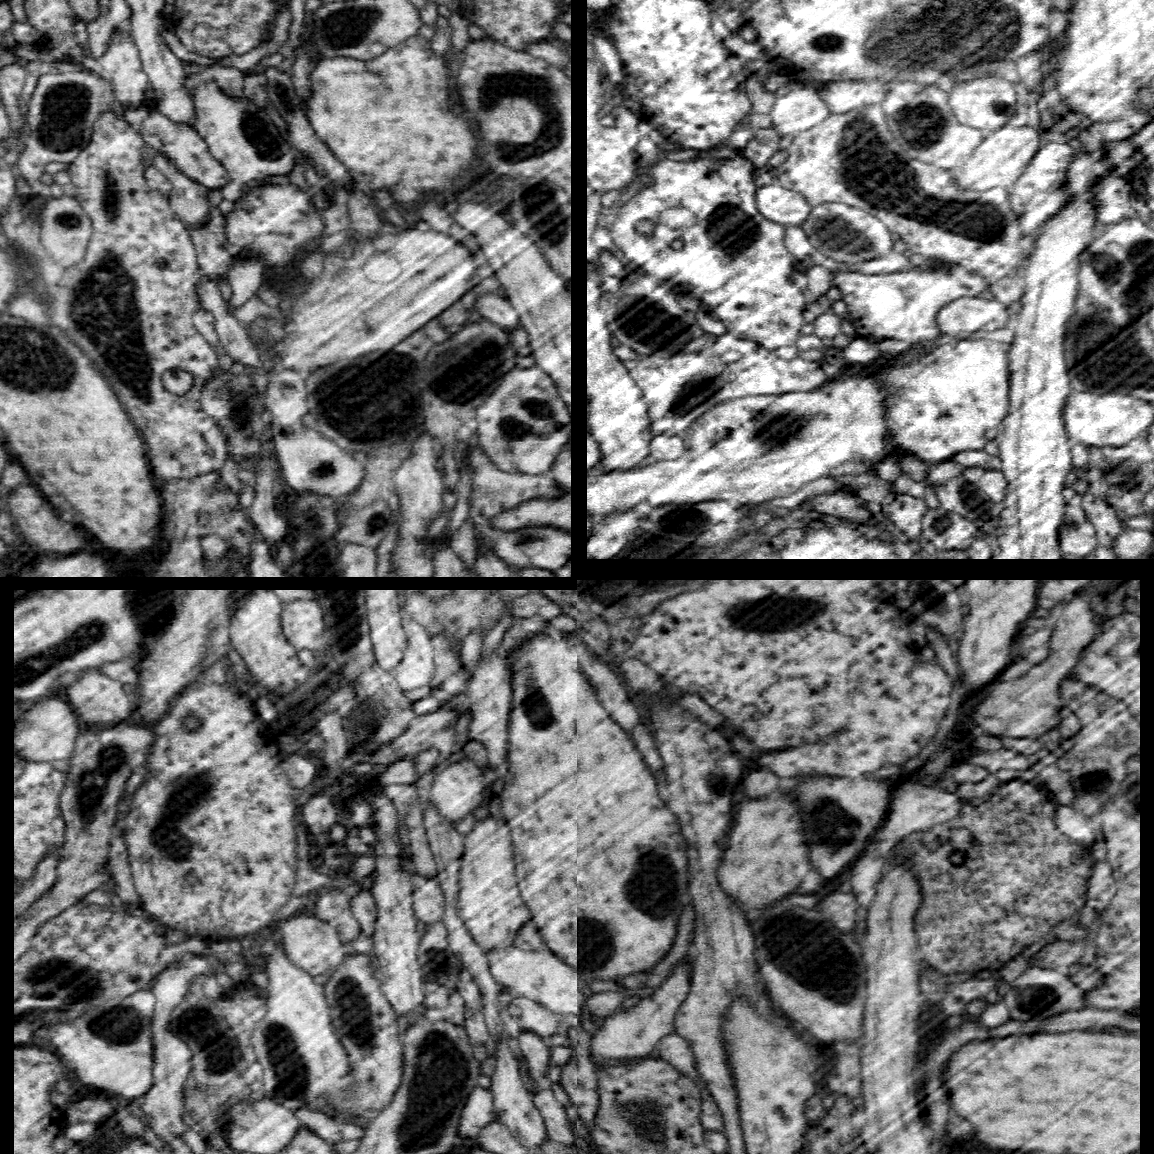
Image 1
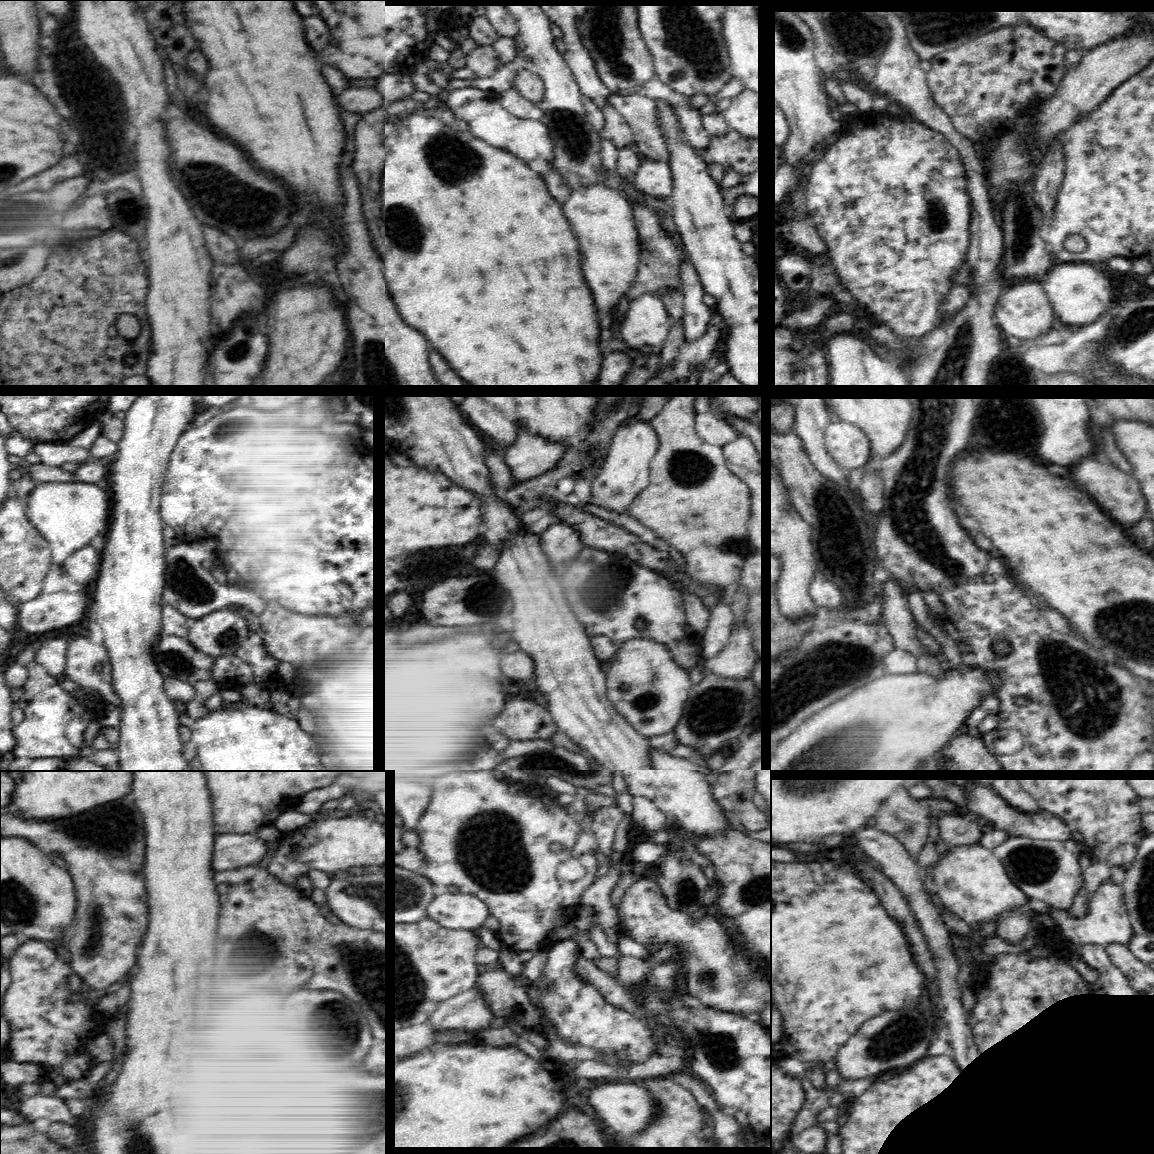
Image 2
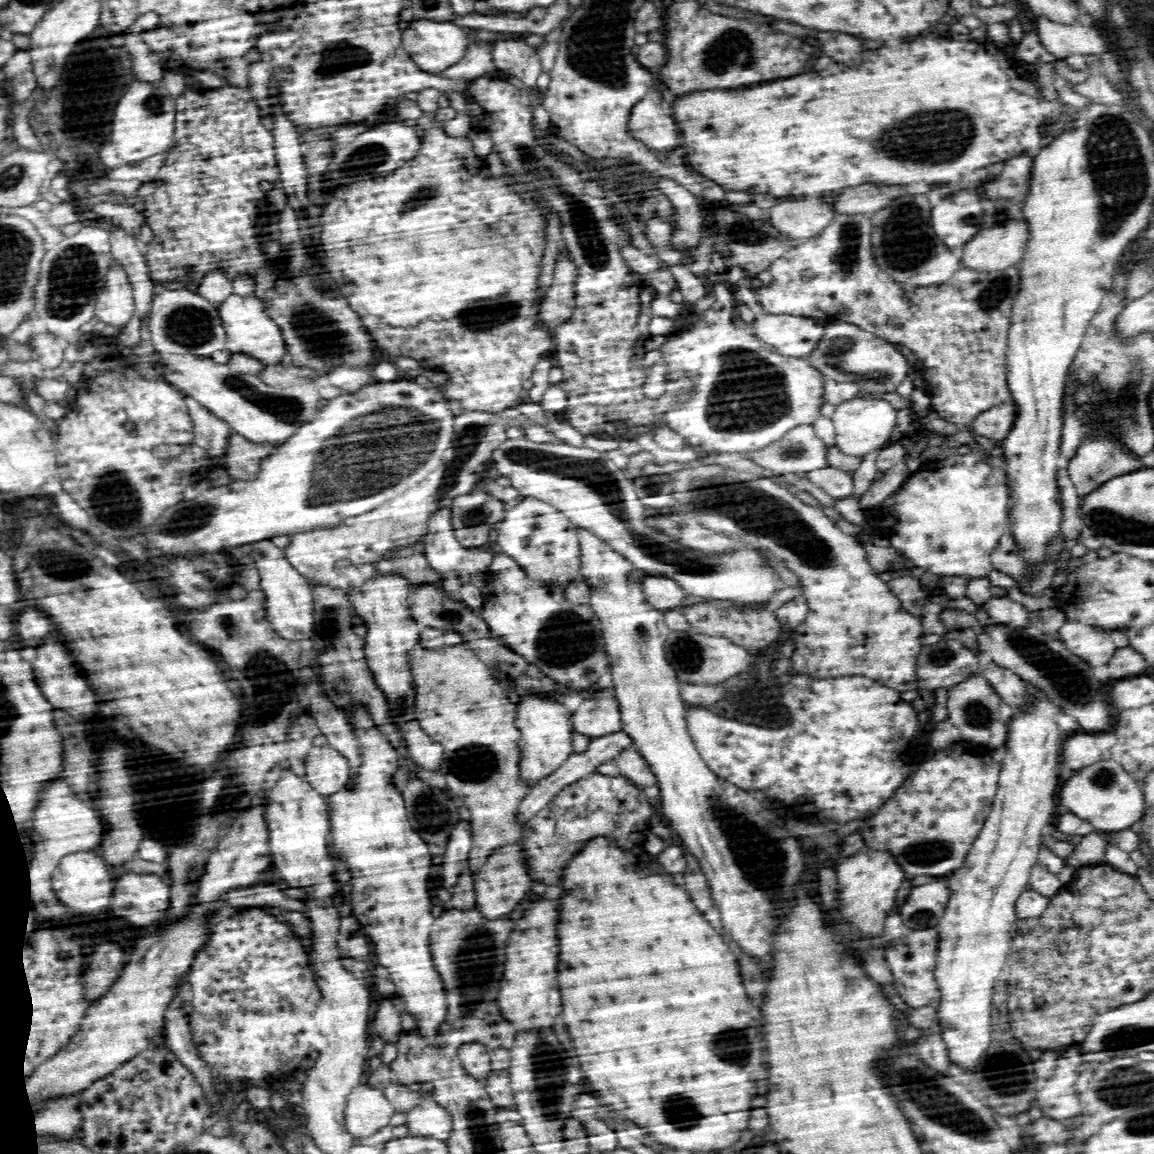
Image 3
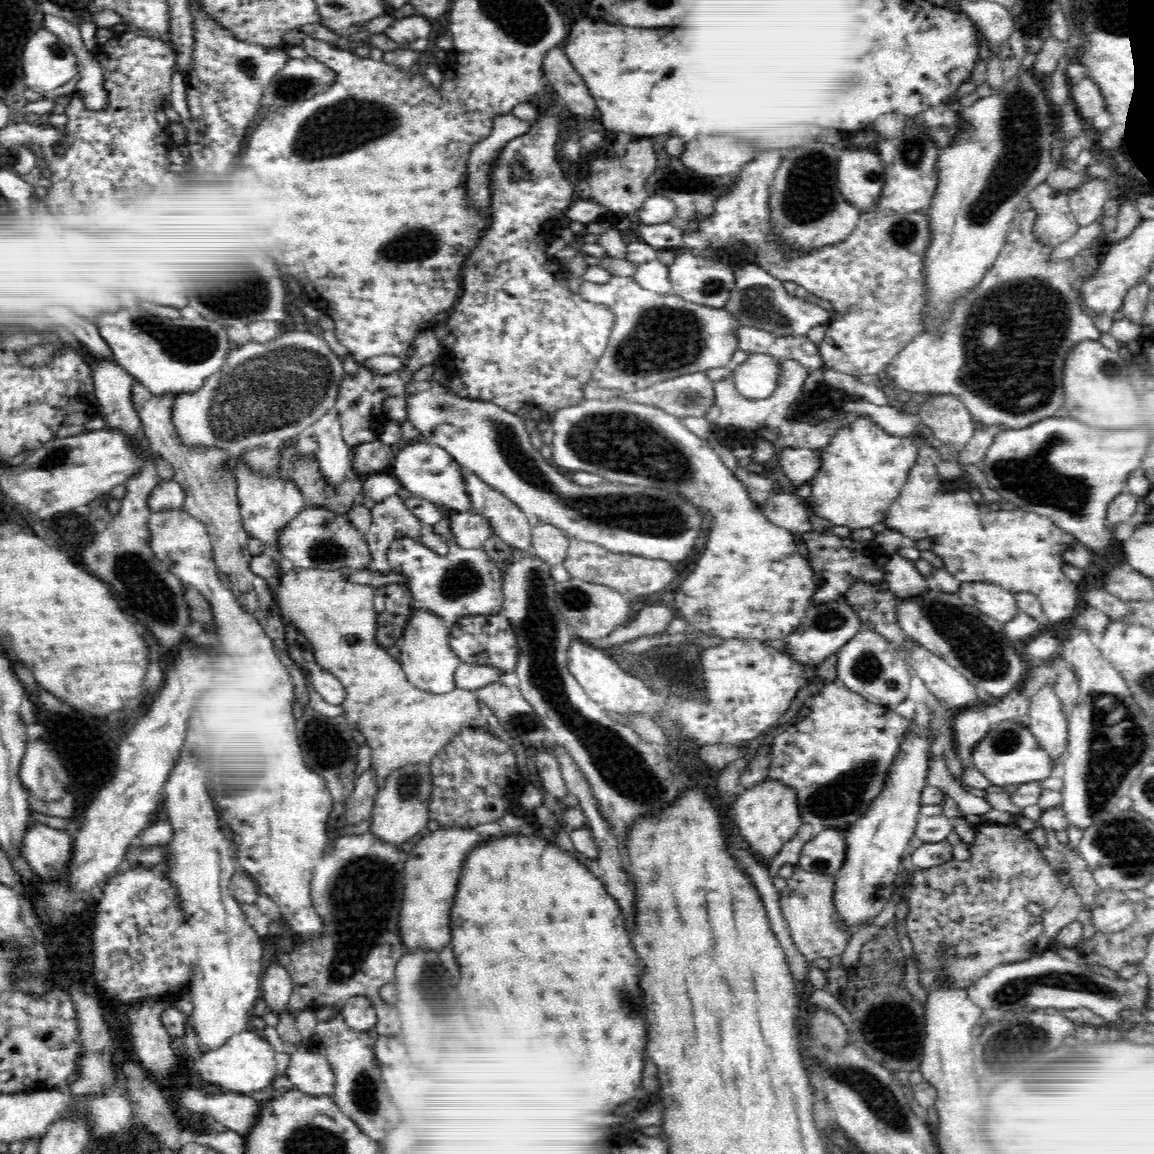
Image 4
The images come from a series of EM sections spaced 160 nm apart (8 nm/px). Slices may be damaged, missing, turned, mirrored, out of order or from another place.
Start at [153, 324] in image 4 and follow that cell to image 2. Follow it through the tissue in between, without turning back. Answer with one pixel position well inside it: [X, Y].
[991, 810]

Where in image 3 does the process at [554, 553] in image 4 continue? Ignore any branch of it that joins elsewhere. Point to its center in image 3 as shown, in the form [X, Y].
[665, 594]

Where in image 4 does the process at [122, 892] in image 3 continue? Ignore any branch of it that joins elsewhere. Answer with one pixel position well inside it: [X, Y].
[49, 851]

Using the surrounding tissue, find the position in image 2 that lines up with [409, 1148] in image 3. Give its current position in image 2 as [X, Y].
[703, 70]

